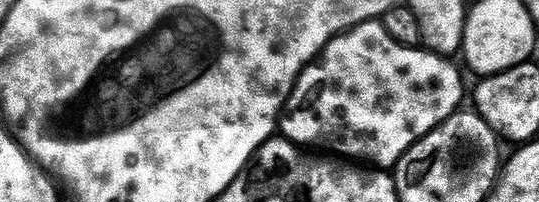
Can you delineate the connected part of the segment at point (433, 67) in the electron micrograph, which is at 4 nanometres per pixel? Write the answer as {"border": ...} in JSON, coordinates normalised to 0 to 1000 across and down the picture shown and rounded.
{"border":[[[694,104],[690,114],[670,114],[649,153],[623,173],[620,193],[610,203],[603,248],[588,277],[586,297],[566,337],[566,356],[551,376],[551,416],[544,426],[544,450],[529,510],[529,545],[521,554],[518,649],[538,708],[549,708],[560,733],[596,738],[588,728],[605,728],[610,743],[605,752],[623,757],[647,797],[668,797],[672,812],[690,817],[699,837],[729,837],[735,832],[737,802],[751,772],[755,738],[763,738],[785,673],[805,649],[831,569],[839,569],[855,525],[855,371],[848,356],[848,332],[840,317],[840,302],[835,302],[827,277],[807,272],[801,252],[783,243],[779,228],[751,233],[733,208],[720,173],[711,114]]]}

